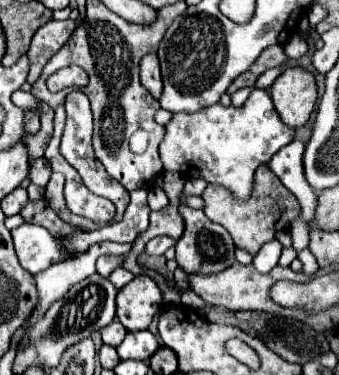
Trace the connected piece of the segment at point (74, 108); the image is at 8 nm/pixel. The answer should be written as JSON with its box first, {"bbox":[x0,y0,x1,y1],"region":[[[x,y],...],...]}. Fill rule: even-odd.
{"bbox":[60,90,128,222],"region":[[[72,90],[68,96],[66,96],[66,130],[64,130],[64,136],[62,136],[62,144],[60,144],[60,152],[62,152],[62,156],[66,158],[66,162],[68,164],[72,164],[78,172],[80,172],[80,176],[82,176],[82,180],[84,180],[84,184],[86,184],[86,188],[90,190],[90,192],[94,192],[94,194],[98,194],[98,196],[104,196],[104,198],[108,198],[108,200],[112,200],[114,202],[114,206],[116,206],[116,216],[112,219],[113,222],[119,222],[122,219],[122,214],[124,214],[124,210],[126,210],[126,206],[128,206],[128,190],[120,184],[120,182],[112,182],[112,178],[106,174],[106,170],[104,170],[104,166],[94,158],[94,150],[92,150],[92,146],[90,146],[90,134],[92,134],[92,110],[90,110],[90,102],[88,102],[88,98],[80,92],[80,90]]]}

